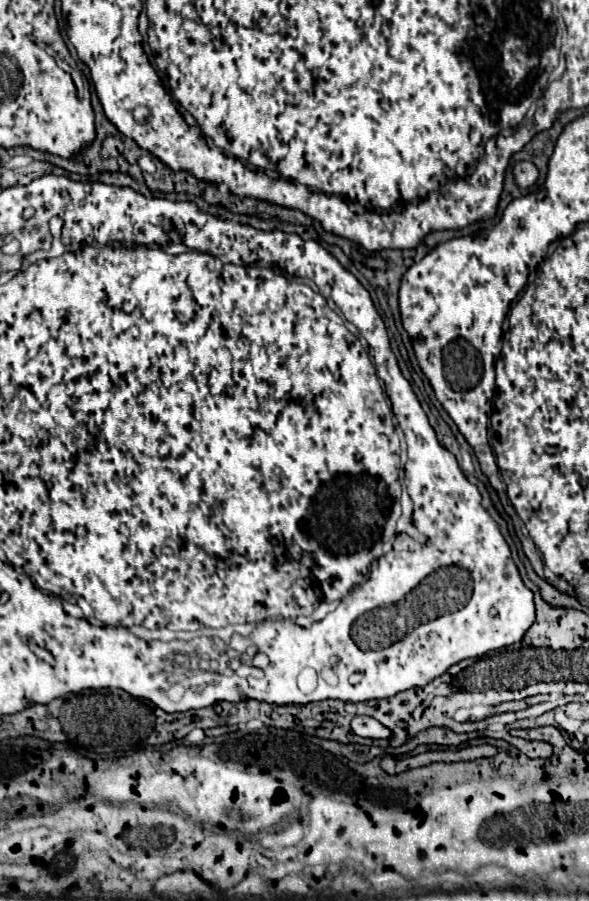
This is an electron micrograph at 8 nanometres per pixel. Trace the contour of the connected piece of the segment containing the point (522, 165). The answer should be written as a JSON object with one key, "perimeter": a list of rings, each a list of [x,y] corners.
{"perimeter":[[[517,162],[513,166],[513,178],[515,178],[515,184],[519,188],[529,188],[529,186],[533,186],[537,182],[539,172],[533,166],[533,162]]]}

